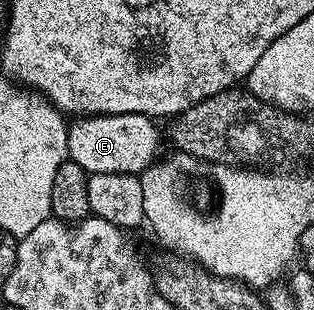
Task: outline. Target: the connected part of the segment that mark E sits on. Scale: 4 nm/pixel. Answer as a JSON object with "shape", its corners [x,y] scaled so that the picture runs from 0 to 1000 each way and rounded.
{"shape":[[[436,365],[283,371],[242,381],[217,406],[220,513],[252,529],[274,561],[373,558],[443,565],[497,516],[500,481],[513,455],[497,397],[478,374]]]}

